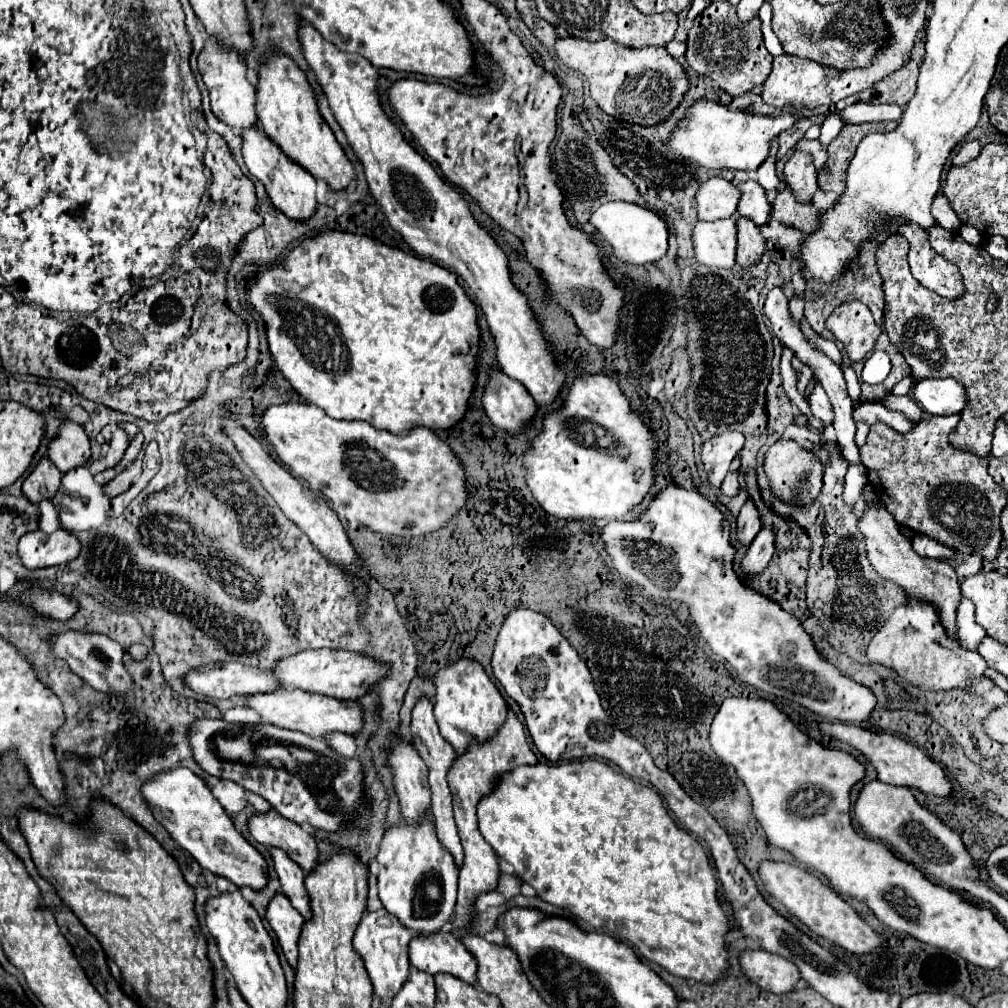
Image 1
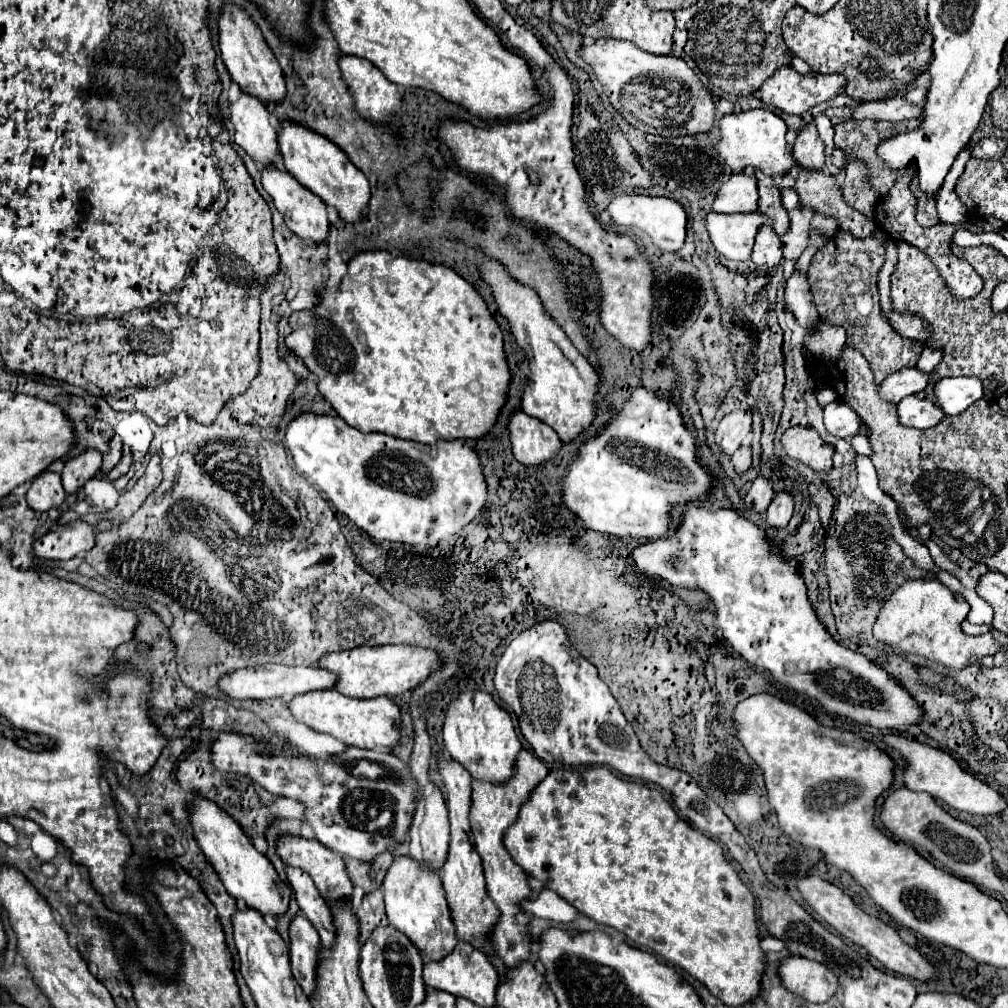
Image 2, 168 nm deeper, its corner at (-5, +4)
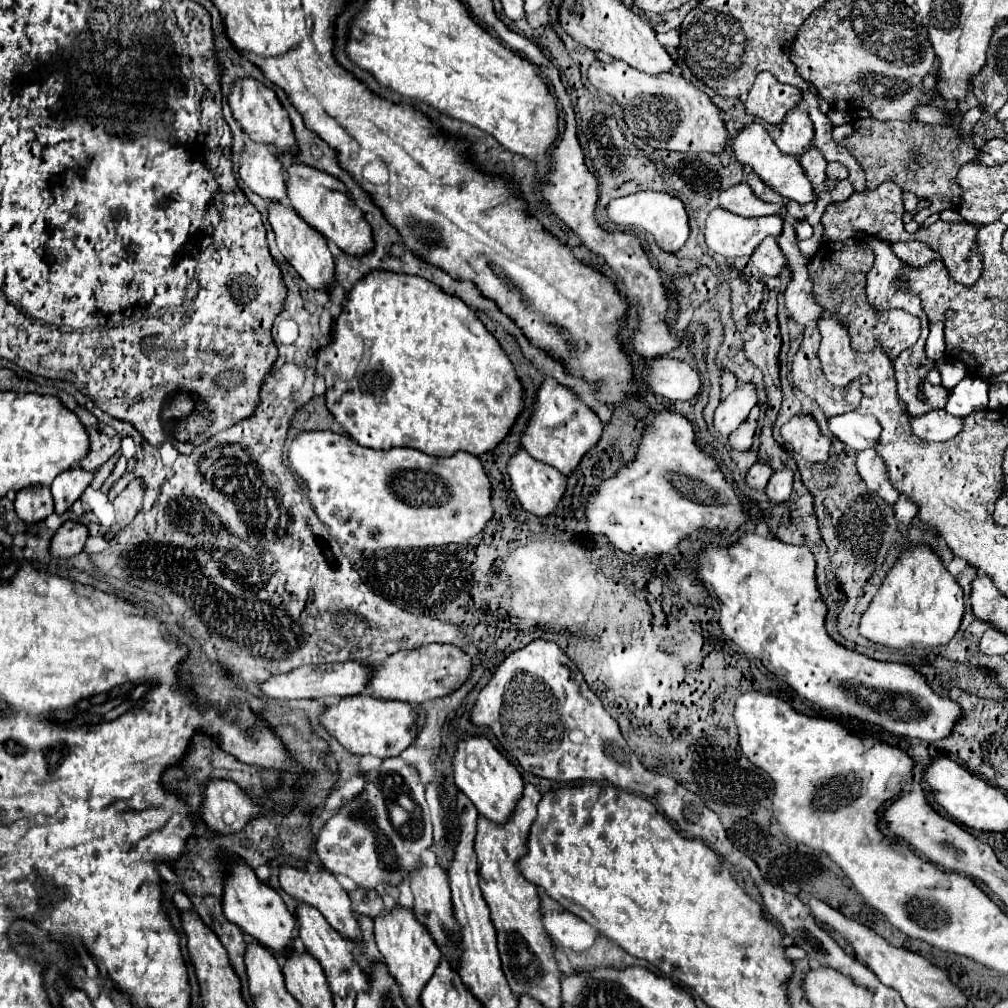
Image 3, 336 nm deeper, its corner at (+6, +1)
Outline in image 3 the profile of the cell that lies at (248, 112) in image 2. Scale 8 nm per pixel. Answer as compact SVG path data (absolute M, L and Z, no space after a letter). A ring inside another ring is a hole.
M251 143L253 153L243 147L239 157L239 177L241 181L267 201L281 201L285 197L283 165L277 153L261 143Z

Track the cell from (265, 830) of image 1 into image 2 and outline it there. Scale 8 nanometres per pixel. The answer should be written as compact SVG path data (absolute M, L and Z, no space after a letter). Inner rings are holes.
M282 836L278 840L278 856L282 858L282 862L286 866L292 866L292 868L300 868L304 872L308 872L320 892L320 896L332 906L340 900L352 900L352 882L348 878L348 872L346 872L346 866L342 862L342 856L328 850L326 846L322 846L320 842L316 840L306 840L306 838L298 838L298 836Z

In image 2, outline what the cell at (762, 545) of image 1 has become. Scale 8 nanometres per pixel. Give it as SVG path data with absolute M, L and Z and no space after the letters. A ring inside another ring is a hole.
M778 492L772 500L772 504L768 506L766 510L766 520L770 526L776 526L776 528L784 528L788 526L790 518L792 518L792 512L794 512L794 496L790 492Z

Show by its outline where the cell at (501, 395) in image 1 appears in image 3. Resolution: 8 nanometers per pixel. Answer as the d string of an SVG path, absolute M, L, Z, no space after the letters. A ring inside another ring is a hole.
M517 447L507 463L507 473L523 509L537 517L549 515L565 491L565 477L555 467L531 457L525 447Z

